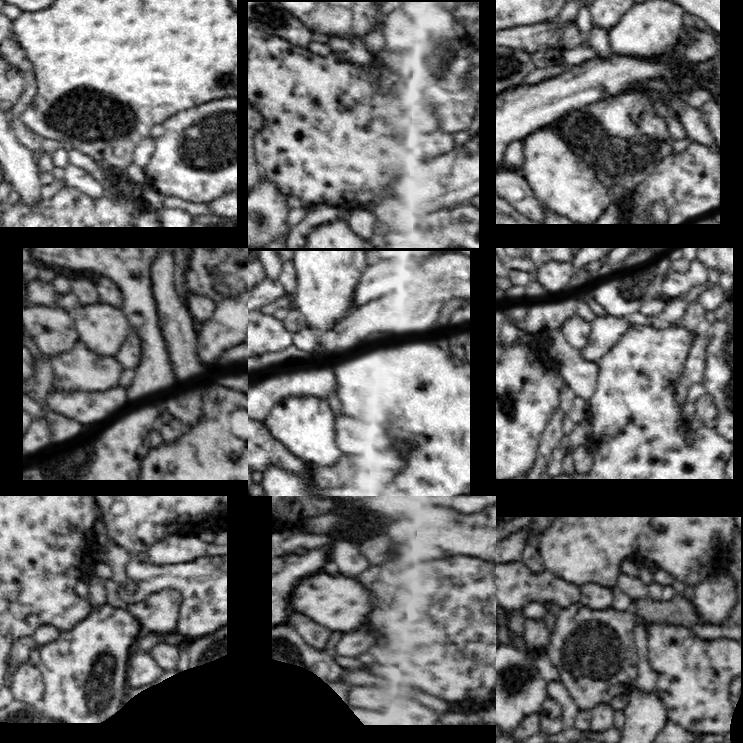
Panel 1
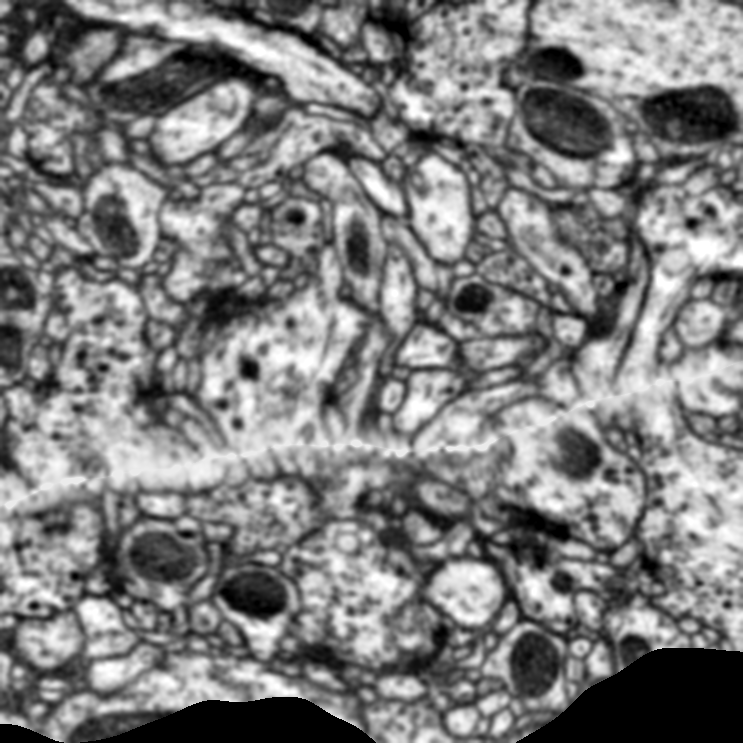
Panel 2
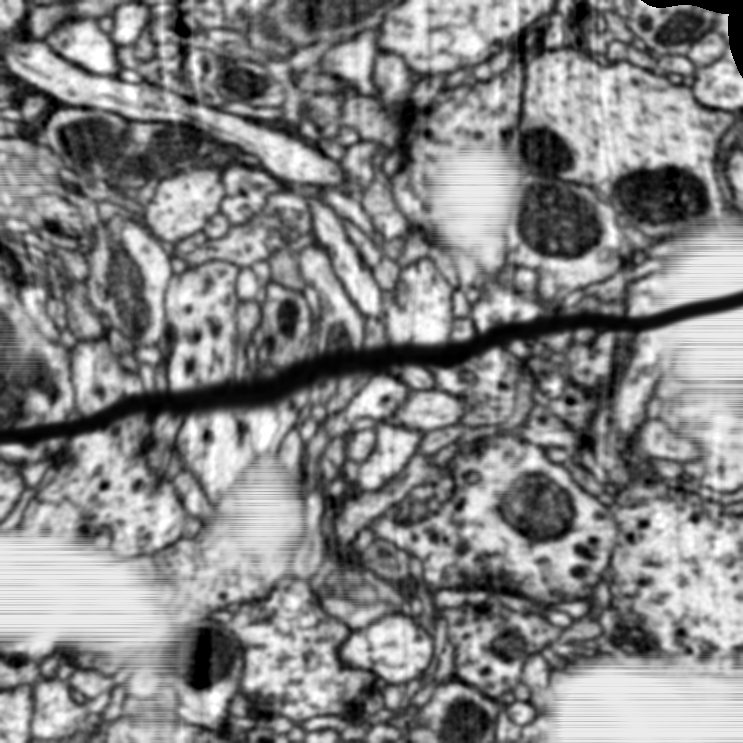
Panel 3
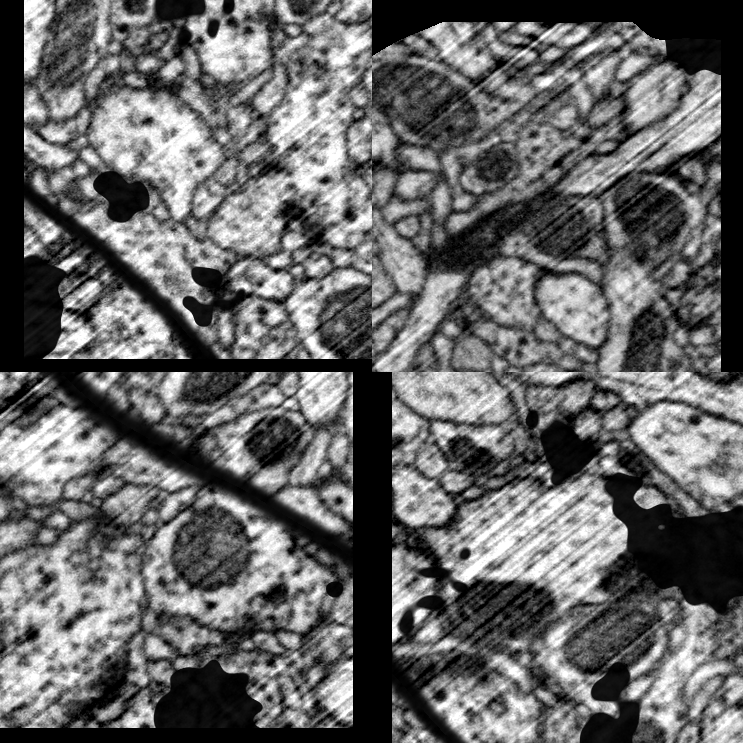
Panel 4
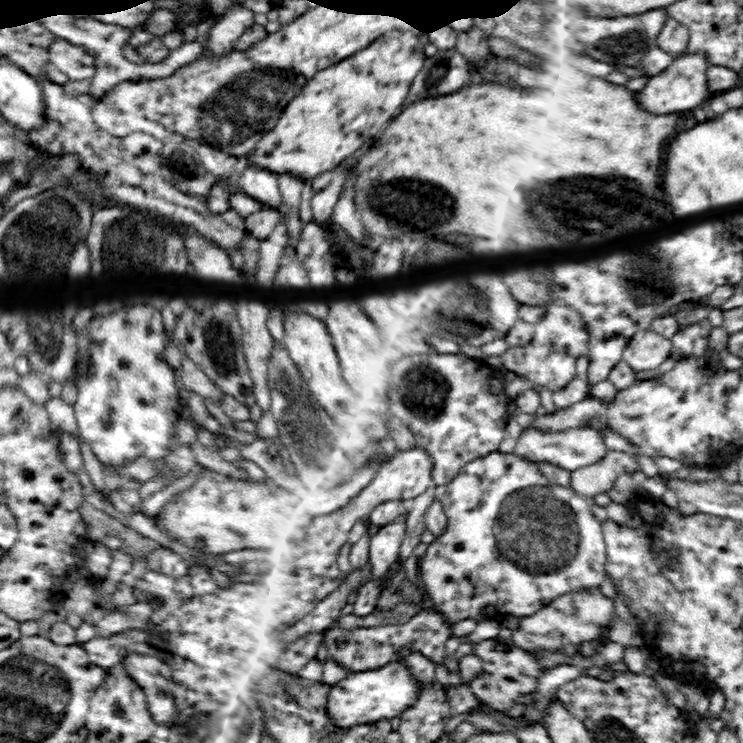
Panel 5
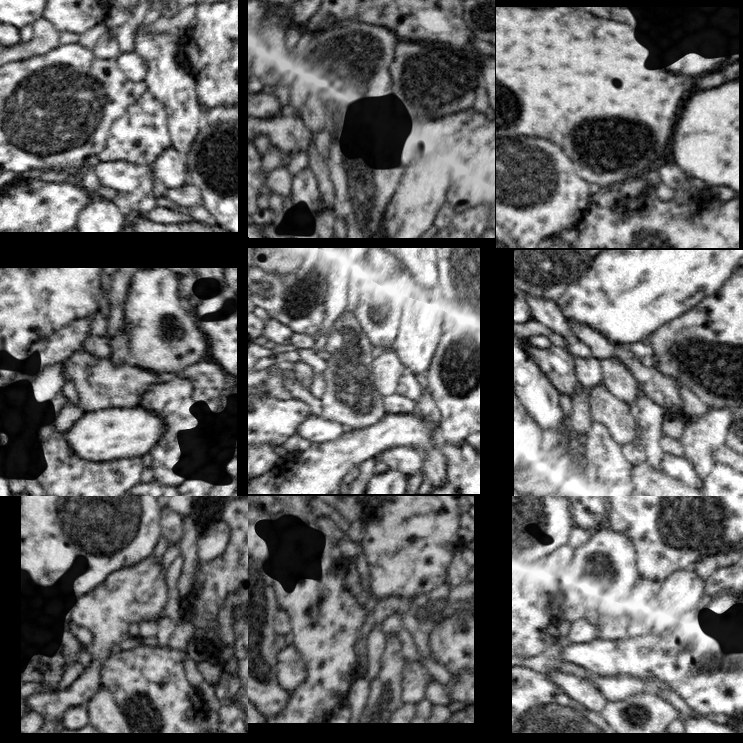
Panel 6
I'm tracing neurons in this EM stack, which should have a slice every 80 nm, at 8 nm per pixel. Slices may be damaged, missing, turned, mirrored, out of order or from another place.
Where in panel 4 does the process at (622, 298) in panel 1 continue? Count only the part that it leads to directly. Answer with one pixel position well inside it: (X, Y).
(646, 217)

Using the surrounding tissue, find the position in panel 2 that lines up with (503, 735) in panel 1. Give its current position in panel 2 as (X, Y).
(265, 648)

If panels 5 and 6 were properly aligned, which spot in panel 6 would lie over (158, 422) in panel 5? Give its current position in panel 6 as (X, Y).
(435, 559)

